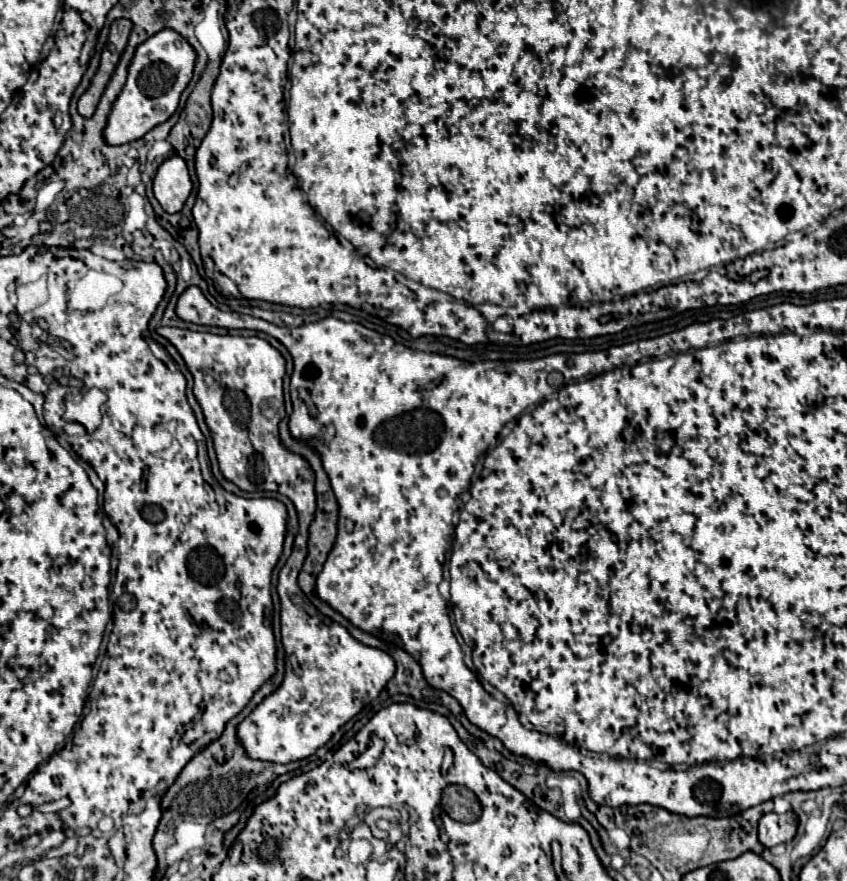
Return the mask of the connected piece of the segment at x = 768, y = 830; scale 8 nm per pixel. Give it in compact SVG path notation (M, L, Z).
M787 811L783 815L765 813L759 819L759 841L769 849L779 843L787 843L795 837L797 825L799 825L799 821L793 811Z

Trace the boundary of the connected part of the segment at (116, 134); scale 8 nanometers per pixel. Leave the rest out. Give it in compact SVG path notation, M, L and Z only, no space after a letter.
M163 29L149 37L135 49L135 55L127 69L127 81L111 105L105 125L105 143L107 145L125 145L135 139L141 139L153 127L165 123L177 109L179 97L185 91L193 75L195 65L193 47L175 31Z

